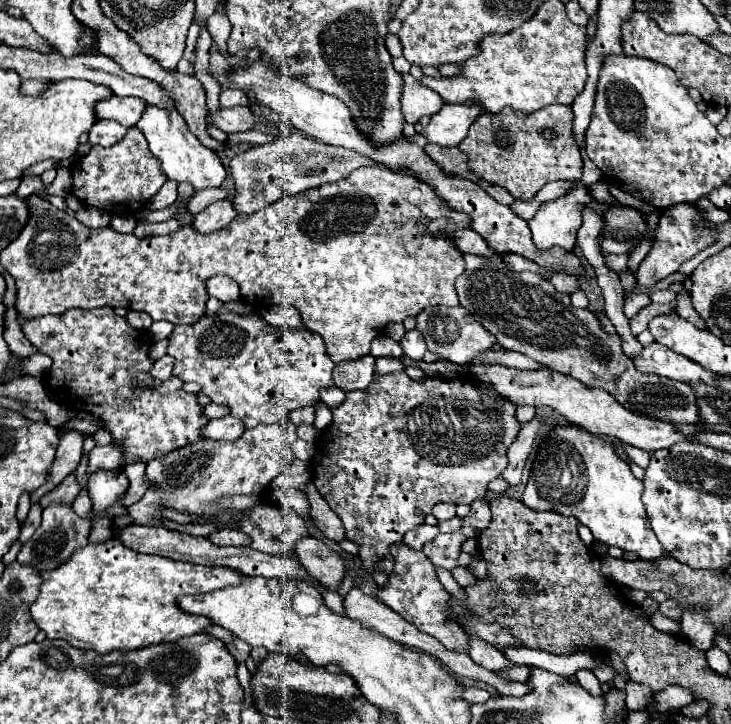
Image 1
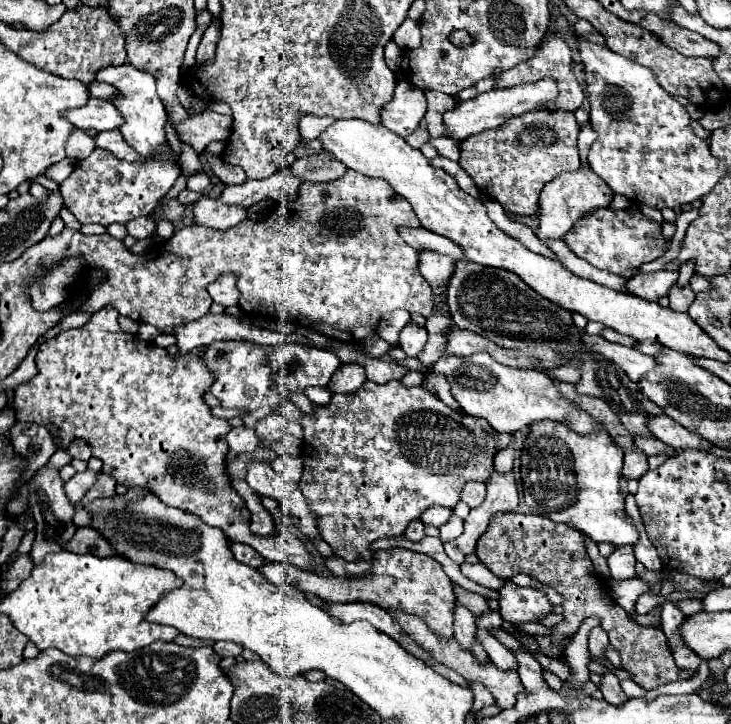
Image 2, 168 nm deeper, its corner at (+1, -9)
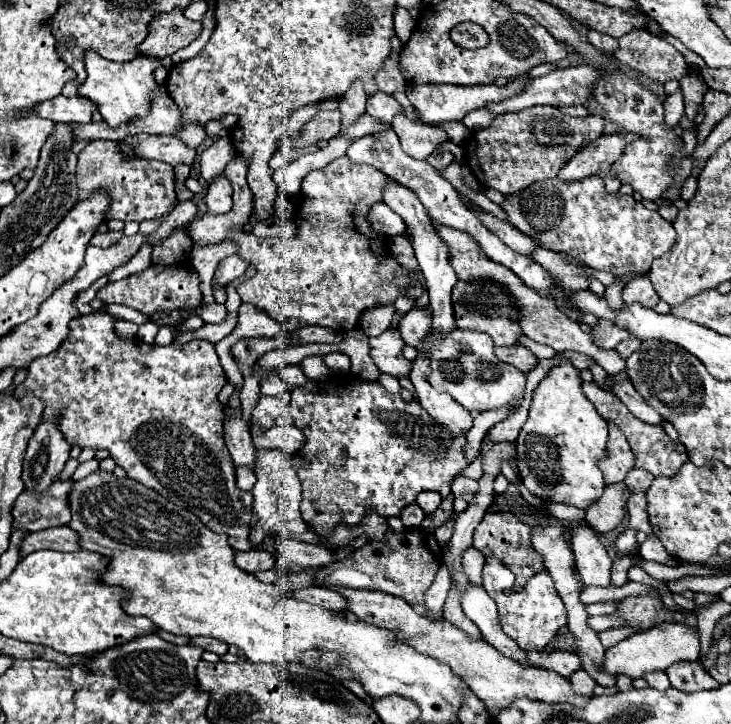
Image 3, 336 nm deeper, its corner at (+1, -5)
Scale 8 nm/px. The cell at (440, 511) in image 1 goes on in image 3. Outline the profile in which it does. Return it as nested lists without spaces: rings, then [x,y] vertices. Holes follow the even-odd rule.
[[[425,490],[417,496],[417,504],[423,508],[425,514],[433,514],[437,510],[437,506],[441,504],[441,496],[439,496],[439,492],[427,492]]]

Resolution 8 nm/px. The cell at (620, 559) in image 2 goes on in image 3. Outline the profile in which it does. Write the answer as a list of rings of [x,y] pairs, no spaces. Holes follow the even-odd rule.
[[[625,530],[617,538],[617,550],[623,552],[623,554],[629,554],[635,548],[635,544],[637,544],[637,538],[635,536],[637,536],[637,530]]]

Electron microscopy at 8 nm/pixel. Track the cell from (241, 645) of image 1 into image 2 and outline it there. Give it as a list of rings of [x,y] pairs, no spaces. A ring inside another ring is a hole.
[[[215,642],[215,644],[213,644],[213,650],[215,650],[221,658],[225,658],[225,656],[237,658],[237,656],[241,654],[243,646],[237,646],[235,642]]]

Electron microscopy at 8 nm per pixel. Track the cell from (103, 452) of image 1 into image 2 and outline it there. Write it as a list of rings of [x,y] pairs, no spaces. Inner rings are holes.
[[[85,470],[85,472],[75,474],[69,482],[65,482],[65,492],[67,492],[67,496],[69,496],[69,500],[71,500],[73,506],[79,504],[79,500],[81,500],[81,498],[85,496],[85,492],[97,482],[97,478],[99,478],[99,472],[95,472],[95,470]]]

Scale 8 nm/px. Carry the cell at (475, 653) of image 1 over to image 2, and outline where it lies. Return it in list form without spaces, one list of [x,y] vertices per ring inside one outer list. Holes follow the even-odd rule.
[[[459,602],[455,604],[455,640],[465,650],[471,650],[475,642],[475,616]]]

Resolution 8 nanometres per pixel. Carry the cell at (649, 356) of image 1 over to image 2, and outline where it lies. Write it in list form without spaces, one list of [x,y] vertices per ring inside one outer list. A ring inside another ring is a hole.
[[[585,334],[583,340],[585,340],[587,350],[599,352],[607,360],[619,364],[619,368],[625,370],[625,374],[633,382],[641,382],[641,378],[645,378],[647,372],[651,372],[653,368],[657,368],[655,356],[639,354],[639,350],[635,350],[635,348],[627,348],[627,346],[621,346],[621,344],[607,342],[603,336],[589,336],[589,334]]]

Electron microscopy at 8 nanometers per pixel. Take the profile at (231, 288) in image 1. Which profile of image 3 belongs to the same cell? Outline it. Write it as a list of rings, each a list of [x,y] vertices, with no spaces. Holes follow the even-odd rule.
[[[237,254],[223,258],[223,260],[219,262],[219,266],[217,266],[217,274],[215,274],[213,286],[217,286],[217,284],[225,286],[225,284],[241,278],[241,276],[245,274],[247,266],[249,266],[249,264],[247,264],[245,260],[241,260],[241,256],[237,256]]]

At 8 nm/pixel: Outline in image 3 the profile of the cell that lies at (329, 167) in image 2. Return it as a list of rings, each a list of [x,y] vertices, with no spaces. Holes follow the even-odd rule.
[[[355,81],[350,89],[338,100],[342,114],[341,130],[354,124],[365,112],[367,96],[360,81]]]

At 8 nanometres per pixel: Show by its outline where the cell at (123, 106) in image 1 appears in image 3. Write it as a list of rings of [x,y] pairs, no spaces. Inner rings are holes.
[[[57,96],[39,102],[39,106],[33,106],[33,112],[41,118],[49,118],[53,122],[75,122],[75,124],[91,122],[93,110],[97,110],[97,106],[81,96],[73,96],[73,98]]]

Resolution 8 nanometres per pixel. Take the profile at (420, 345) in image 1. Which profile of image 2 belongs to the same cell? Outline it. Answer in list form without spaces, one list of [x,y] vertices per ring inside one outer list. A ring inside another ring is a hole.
[[[409,322],[403,330],[401,330],[401,338],[399,338],[399,346],[403,348],[403,352],[409,358],[417,358],[421,354],[421,350],[425,348],[427,342],[427,330]]]

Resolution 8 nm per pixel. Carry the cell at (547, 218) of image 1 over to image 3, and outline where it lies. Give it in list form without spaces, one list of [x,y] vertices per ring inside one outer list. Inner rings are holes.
[[[605,132],[601,138],[579,150],[557,176],[561,180],[581,180],[597,174],[603,178],[607,192],[615,194],[619,182],[609,170],[613,170],[613,162],[621,158],[629,142],[633,142],[633,134],[629,132]]]

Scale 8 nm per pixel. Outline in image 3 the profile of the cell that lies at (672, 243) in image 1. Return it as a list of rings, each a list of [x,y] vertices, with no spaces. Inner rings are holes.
[[[639,276],[639,278],[633,278],[631,282],[625,284],[623,302],[629,304],[629,306],[633,302],[639,302],[645,308],[655,308],[657,302],[659,302],[659,296],[657,296],[651,280],[647,276]]]

